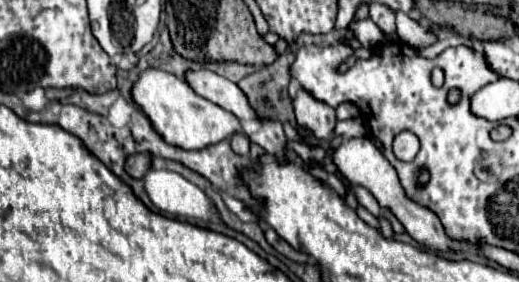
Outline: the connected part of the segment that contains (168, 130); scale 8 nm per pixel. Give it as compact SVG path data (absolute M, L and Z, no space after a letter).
M145 70L133 86L133 100L153 122L155 130L169 144L183 150L201 150L221 140L229 140L237 132L243 132L237 116L195 94L195 90L185 80L179 80L177 76L163 70Z

